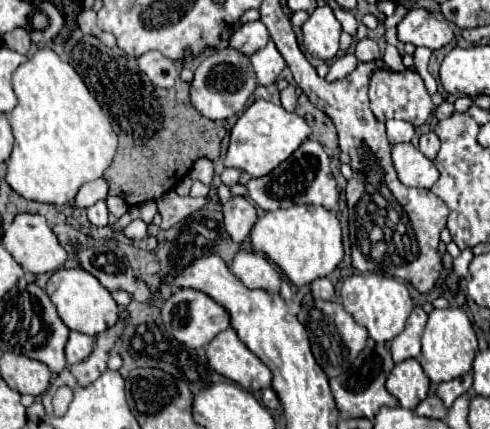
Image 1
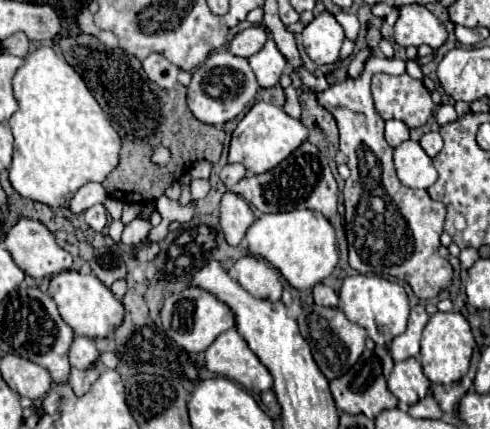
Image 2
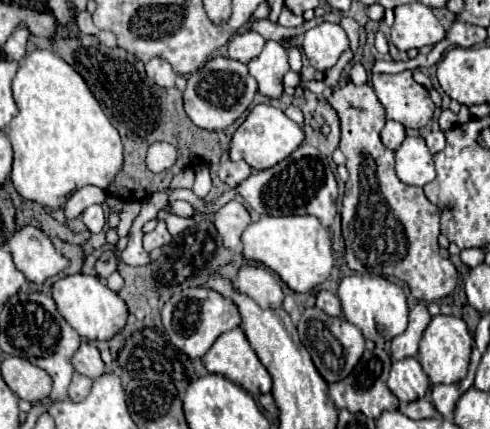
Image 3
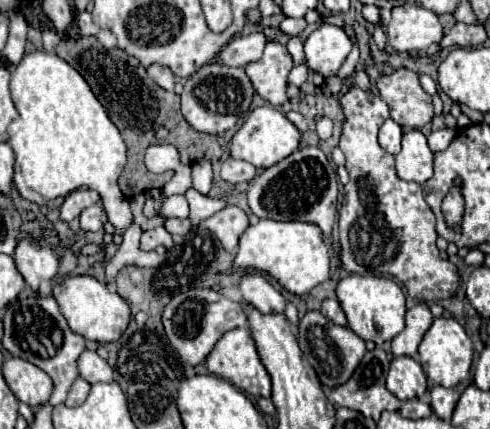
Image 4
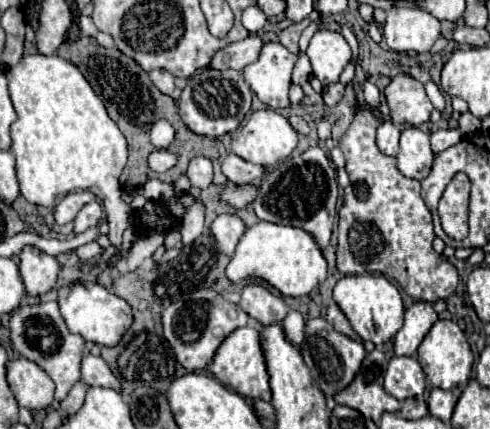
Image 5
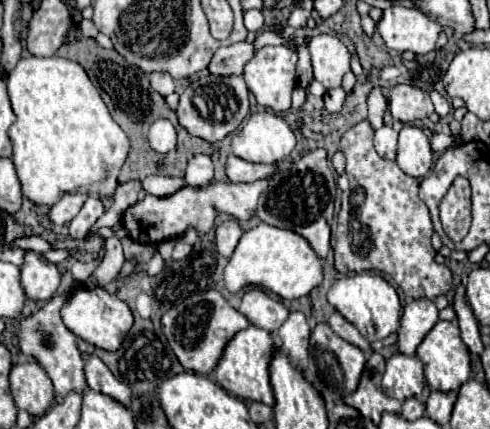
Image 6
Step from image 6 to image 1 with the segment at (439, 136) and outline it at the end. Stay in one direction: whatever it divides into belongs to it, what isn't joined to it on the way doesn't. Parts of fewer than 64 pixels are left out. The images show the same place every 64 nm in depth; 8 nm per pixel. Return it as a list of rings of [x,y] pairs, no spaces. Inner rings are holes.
[[[426,132],[426,134],[420,136],[420,152],[426,158],[434,160],[436,154],[438,154],[438,150],[440,150],[440,140],[438,140],[438,136],[434,132]]]

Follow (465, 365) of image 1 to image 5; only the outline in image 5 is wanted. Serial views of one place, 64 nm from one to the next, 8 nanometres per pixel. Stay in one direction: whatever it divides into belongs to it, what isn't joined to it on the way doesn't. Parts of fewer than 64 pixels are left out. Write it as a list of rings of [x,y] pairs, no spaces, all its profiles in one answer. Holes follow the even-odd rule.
[[[438,320],[438,322],[434,322],[434,326],[430,328],[430,332],[426,334],[426,338],[422,340],[422,344],[418,348],[418,362],[424,370],[424,374],[428,376],[428,380],[432,382],[432,386],[450,390],[456,386],[464,386],[470,380],[474,354],[472,354],[466,334],[454,320]]]

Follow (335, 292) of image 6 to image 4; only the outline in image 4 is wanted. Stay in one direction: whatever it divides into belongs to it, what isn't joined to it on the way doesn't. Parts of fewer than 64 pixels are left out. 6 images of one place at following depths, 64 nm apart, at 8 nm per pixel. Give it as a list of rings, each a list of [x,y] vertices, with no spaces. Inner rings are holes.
[[[352,274],[338,282],[336,296],[340,300],[340,306],[346,314],[346,318],[348,318],[348,326],[362,340],[372,340],[376,346],[382,346],[386,340],[392,340],[396,334],[400,334],[404,330],[406,296],[394,280],[388,280],[382,276]]]

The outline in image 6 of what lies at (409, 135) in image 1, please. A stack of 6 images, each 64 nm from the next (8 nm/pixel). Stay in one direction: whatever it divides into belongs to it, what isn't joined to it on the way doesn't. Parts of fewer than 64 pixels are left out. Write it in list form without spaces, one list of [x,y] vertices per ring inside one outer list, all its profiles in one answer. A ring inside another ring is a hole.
[[[382,126],[374,134],[374,146],[382,158],[394,160],[396,158],[396,144],[398,144],[398,132],[392,126]]]

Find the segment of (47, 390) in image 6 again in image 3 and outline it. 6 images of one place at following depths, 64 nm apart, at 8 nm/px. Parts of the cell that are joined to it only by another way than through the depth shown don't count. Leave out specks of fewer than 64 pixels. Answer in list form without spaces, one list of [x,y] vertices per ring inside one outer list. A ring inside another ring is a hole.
[[[6,356],[2,360],[2,378],[16,396],[32,404],[48,398],[52,390],[52,378],[48,372],[18,356]]]

